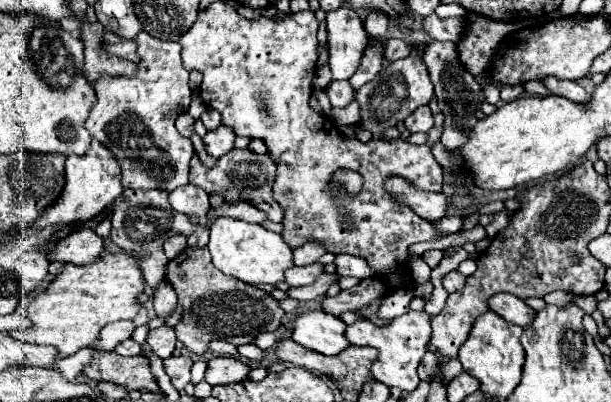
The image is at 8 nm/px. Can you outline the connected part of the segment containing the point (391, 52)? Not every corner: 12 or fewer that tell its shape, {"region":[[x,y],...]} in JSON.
{"region":[[390,39],[384,49],[384,61],[408,57],[408,43]]}

